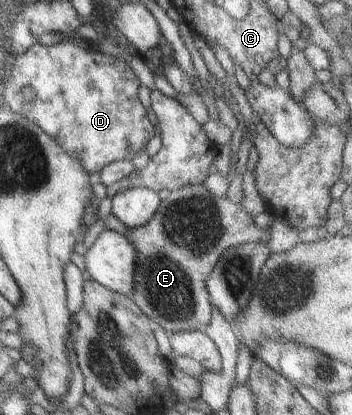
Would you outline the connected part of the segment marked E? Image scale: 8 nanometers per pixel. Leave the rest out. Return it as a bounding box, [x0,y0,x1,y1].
[124,183,269,334]

